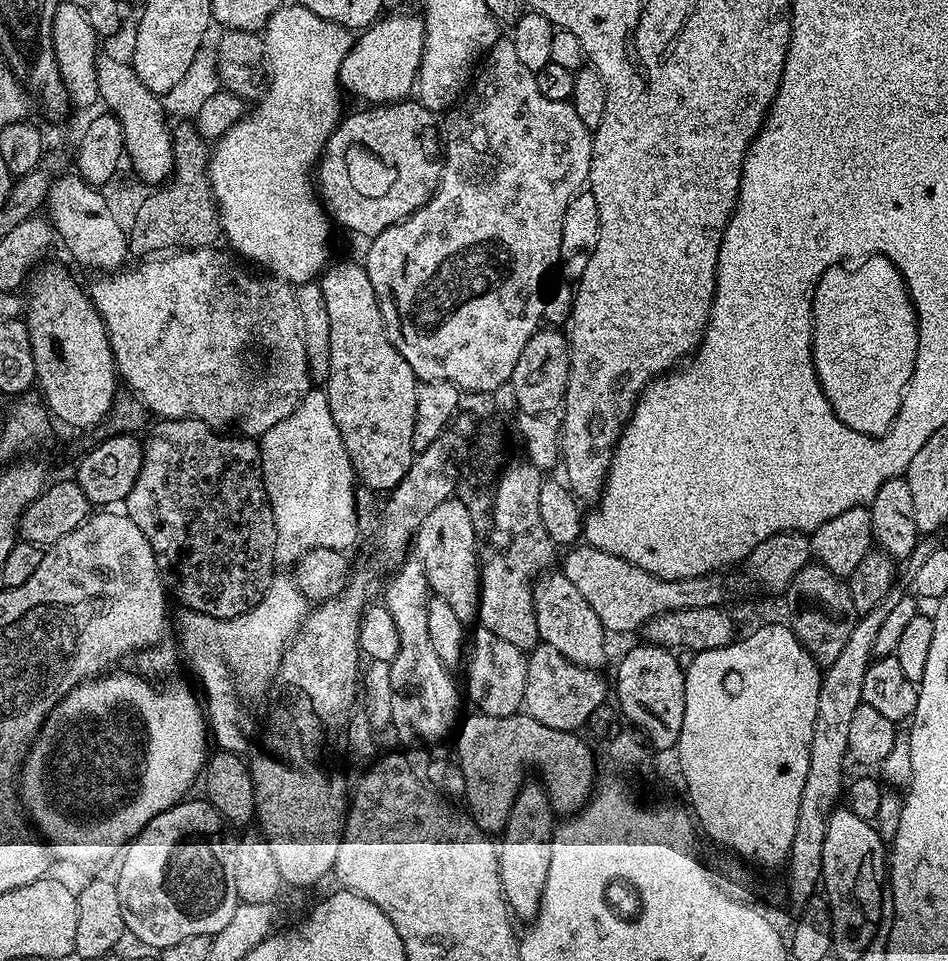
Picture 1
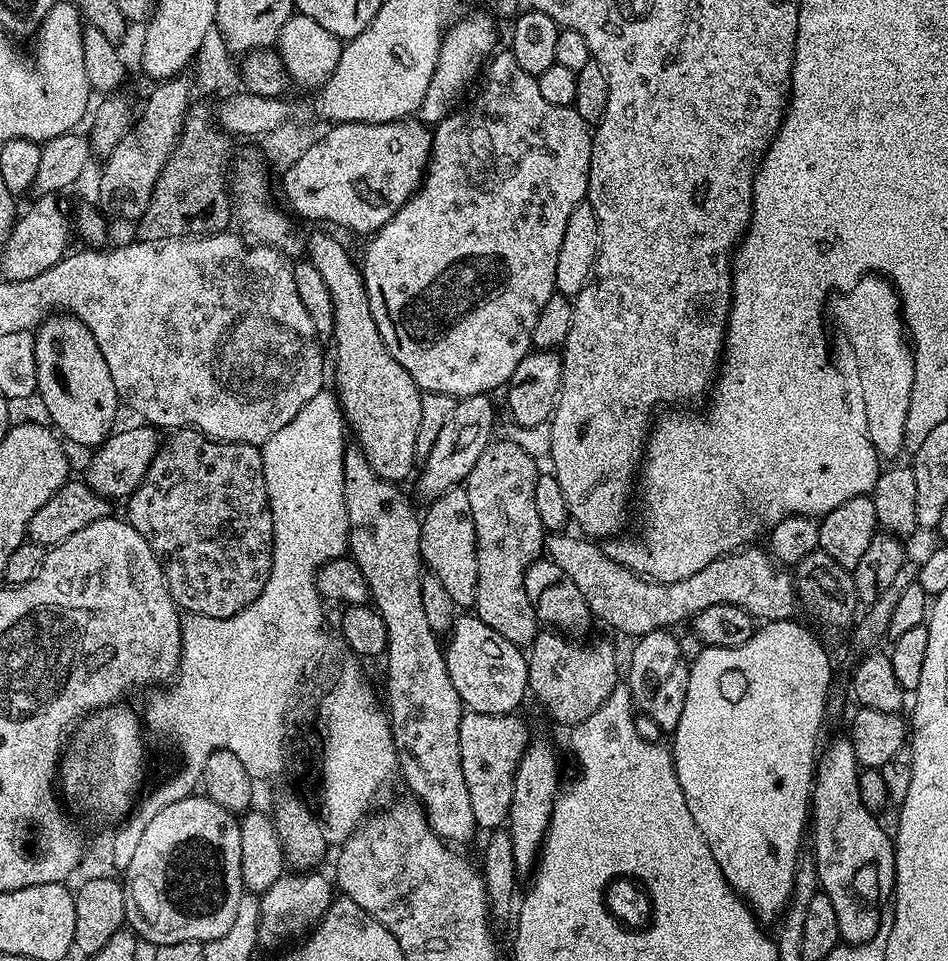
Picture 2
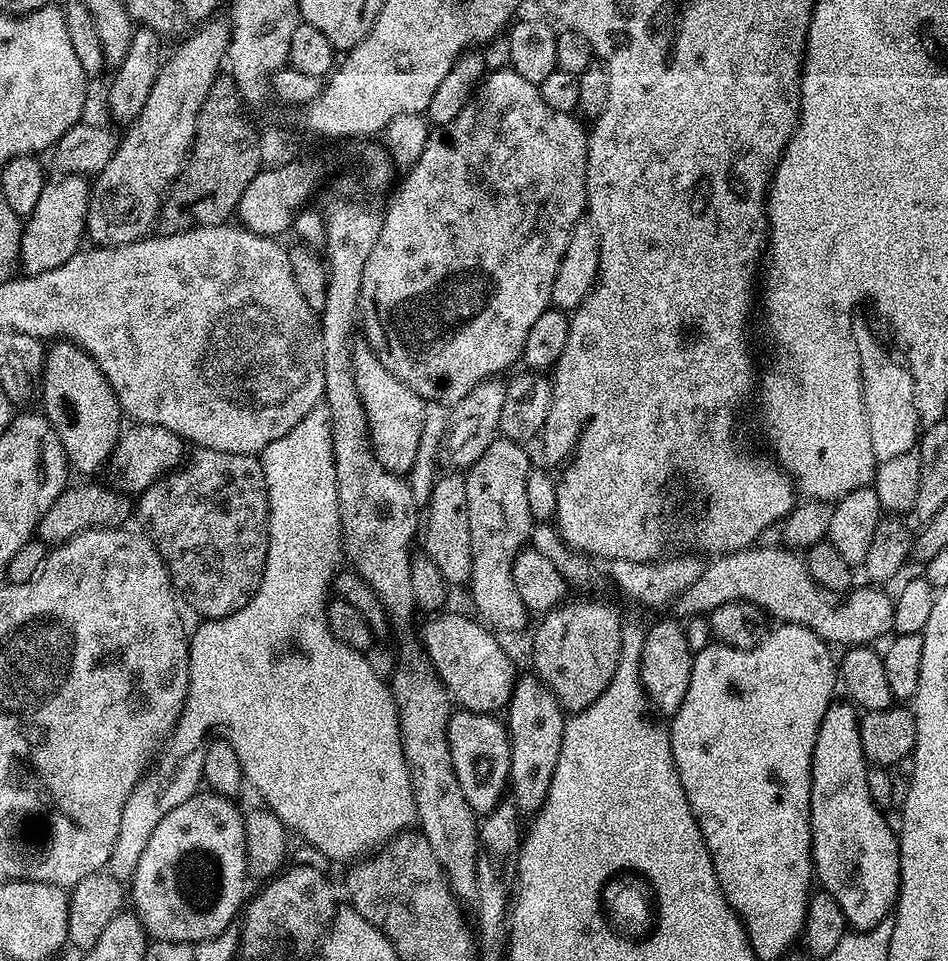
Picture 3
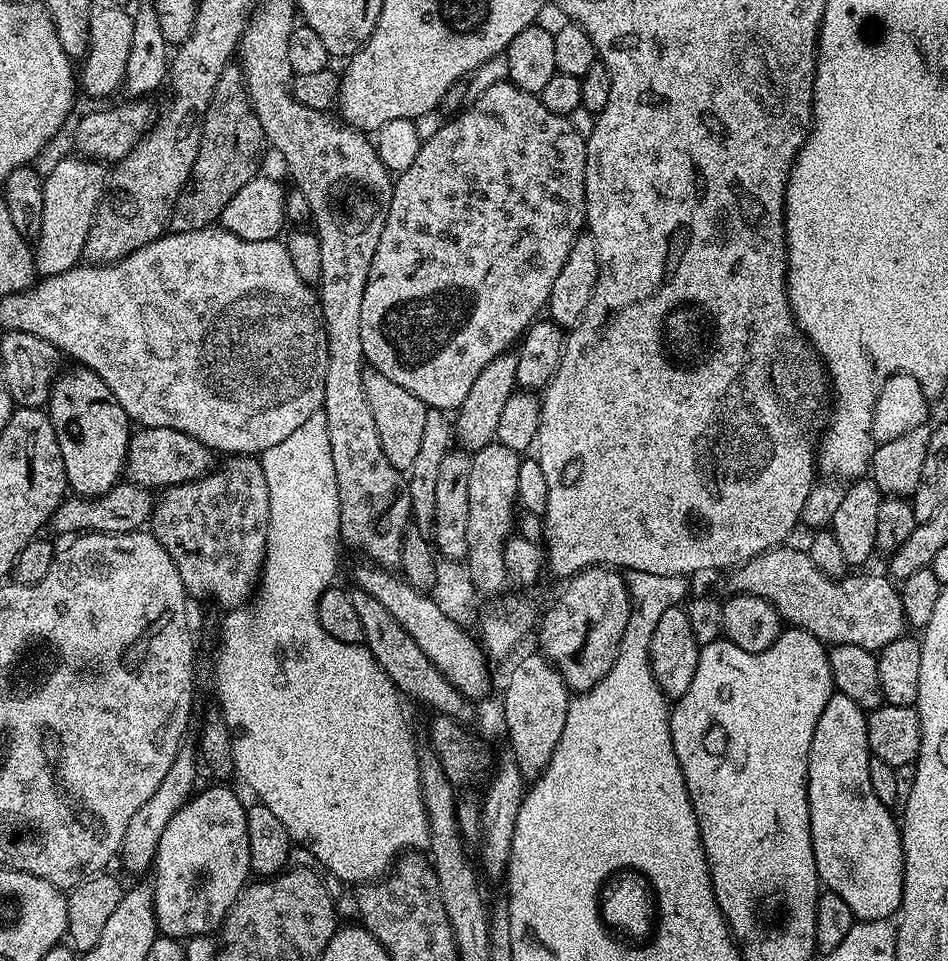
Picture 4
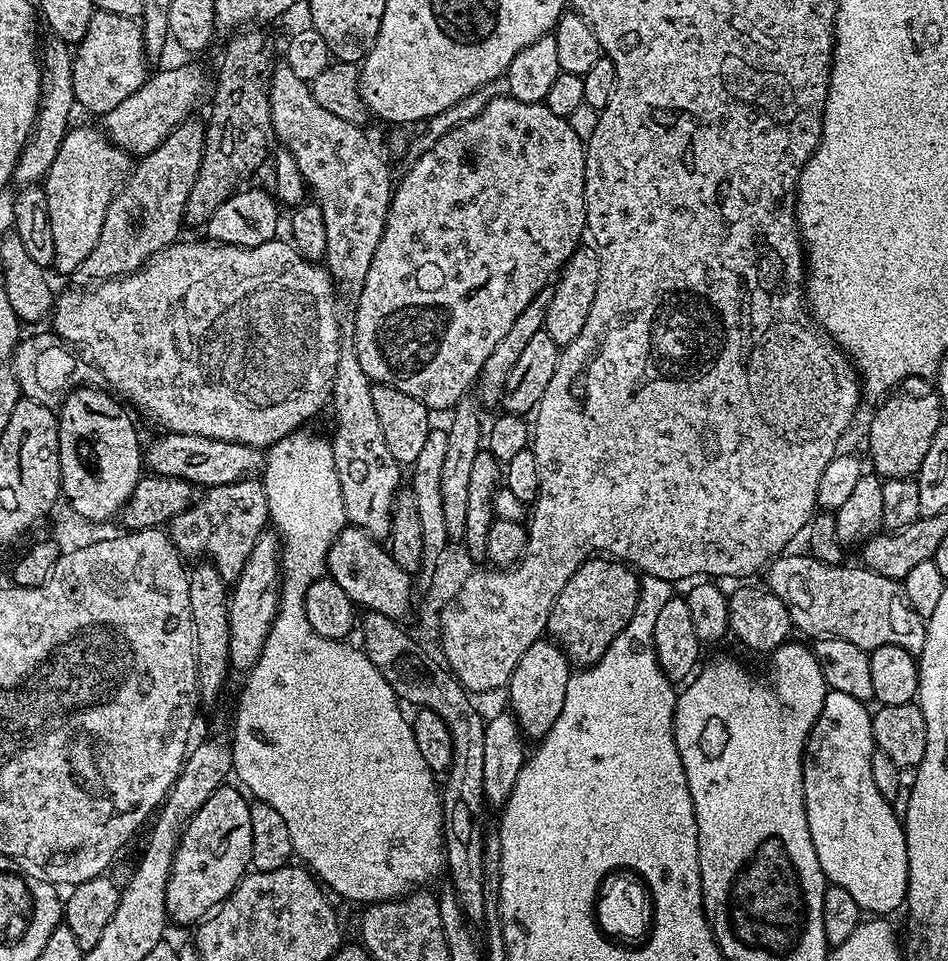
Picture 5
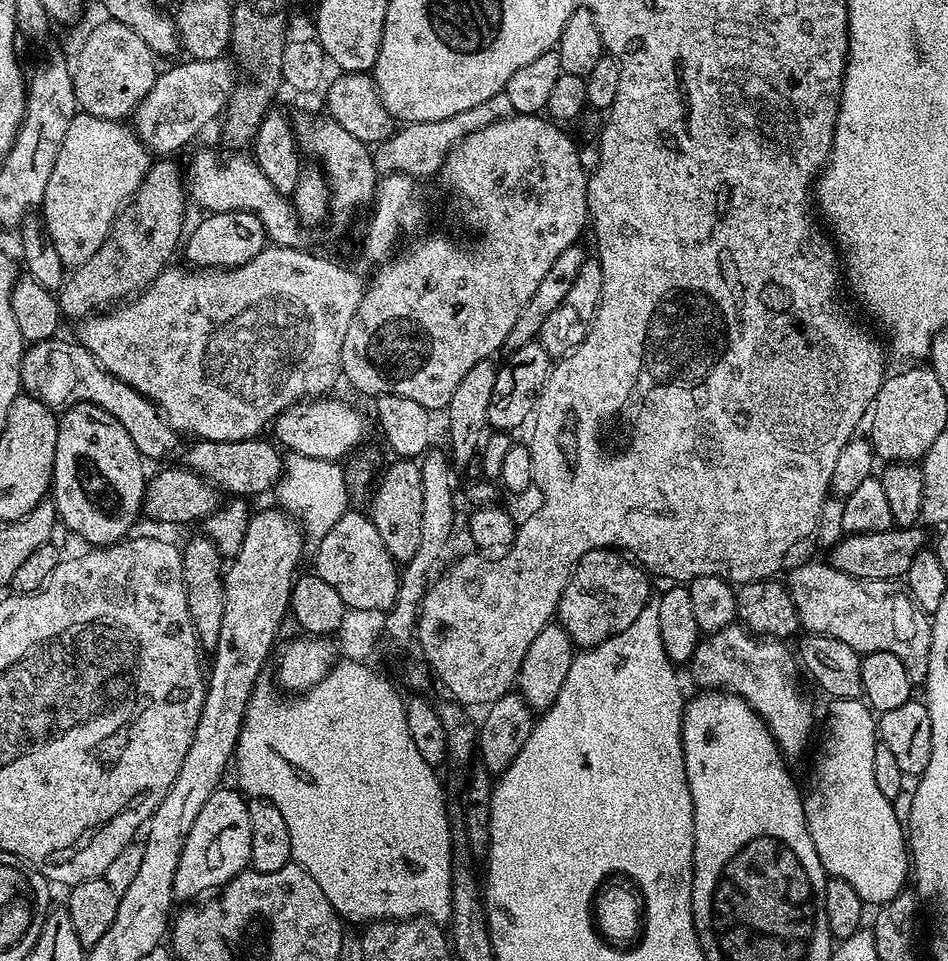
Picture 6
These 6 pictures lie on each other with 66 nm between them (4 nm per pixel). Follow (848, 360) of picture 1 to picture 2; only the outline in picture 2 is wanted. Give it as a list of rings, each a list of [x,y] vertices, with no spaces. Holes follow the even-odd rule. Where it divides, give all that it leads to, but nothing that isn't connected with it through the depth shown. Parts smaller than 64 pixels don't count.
[[[876,274],[855,281],[840,295],[835,297],[836,316],[860,367],[858,396],[864,399],[863,423],[876,448],[877,457],[896,456],[906,448],[908,411],[916,381],[916,357],[906,335],[900,296],[887,279]]]

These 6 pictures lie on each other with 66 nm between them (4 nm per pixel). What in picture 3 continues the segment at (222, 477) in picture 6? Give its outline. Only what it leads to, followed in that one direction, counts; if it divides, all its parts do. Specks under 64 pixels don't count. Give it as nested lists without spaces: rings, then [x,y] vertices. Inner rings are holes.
[[[137,423],[136,428],[125,427],[121,431],[120,437],[116,439],[116,445],[112,451],[112,457],[109,458],[106,465],[106,483],[109,488],[116,489],[117,492],[125,494],[139,494],[148,489],[155,480],[160,480],[168,472],[174,472],[183,465],[186,459],[185,441],[174,430],[166,430],[166,426],[154,426],[153,424]]]

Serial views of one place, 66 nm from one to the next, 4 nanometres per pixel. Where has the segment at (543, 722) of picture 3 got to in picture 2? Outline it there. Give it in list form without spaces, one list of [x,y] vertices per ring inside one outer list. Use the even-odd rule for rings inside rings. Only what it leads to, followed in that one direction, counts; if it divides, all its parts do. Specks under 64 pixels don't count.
[[[529,739],[528,748],[516,767],[512,783],[512,797],[508,807],[506,831],[514,846],[514,862],[517,873],[535,869],[544,838],[552,817],[552,804],[555,802],[560,784],[560,764],[556,752],[544,740]]]

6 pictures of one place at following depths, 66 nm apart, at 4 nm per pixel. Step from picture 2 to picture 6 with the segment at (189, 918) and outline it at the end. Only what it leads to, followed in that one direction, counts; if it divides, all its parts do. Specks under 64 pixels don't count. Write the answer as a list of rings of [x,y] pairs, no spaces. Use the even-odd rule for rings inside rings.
[[[221,786],[214,794],[210,794],[206,806],[202,806],[201,812],[198,813],[198,818],[194,818],[194,826],[190,826],[186,846],[182,846],[182,858],[178,858],[178,874],[174,874],[174,897],[177,901],[192,902],[205,894],[215,893],[249,867],[251,826],[248,800],[235,787],[232,788]]]

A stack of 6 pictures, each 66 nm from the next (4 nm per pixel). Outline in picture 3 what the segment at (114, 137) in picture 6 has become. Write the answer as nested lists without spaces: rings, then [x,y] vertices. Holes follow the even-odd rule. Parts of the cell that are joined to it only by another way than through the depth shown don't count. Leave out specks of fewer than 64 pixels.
[[[64,174],[59,178],[61,180],[49,179],[45,183],[42,194],[38,197],[38,206],[34,206],[34,214],[23,221],[20,233],[23,275],[46,274],[46,270],[62,266],[62,262],[81,251],[85,243],[90,199],[89,181],[84,181],[87,179],[80,174]]]

